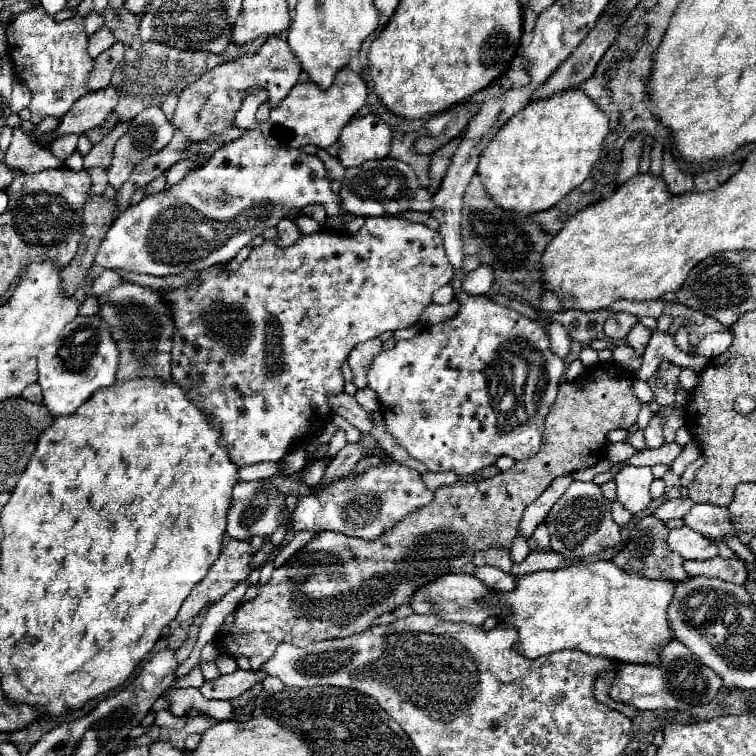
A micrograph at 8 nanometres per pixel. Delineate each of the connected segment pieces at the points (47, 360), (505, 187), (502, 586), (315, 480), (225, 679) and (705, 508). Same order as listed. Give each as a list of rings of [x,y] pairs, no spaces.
[[[78,315],[68,327],[64,327],[60,339],[42,347],[38,353],[38,383],[44,391],[44,405],[54,417],[72,415],[96,389],[114,385],[118,363],[120,351],[108,331],[108,323],[104,323],[100,315]]]
[[[574,87],[568,91],[558,91],[548,99],[530,101],[524,111],[518,111],[516,115],[512,115],[512,119],[508,119],[508,123],[504,123],[504,127],[500,127],[492,143],[488,143],[488,147],[480,153],[478,173],[488,195],[498,207],[524,215],[538,213],[554,207],[566,193],[570,193],[590,175],[594,163],[600,157],[602,143],[608,131],[608,117],[582,89]]]
[[[476,567],[474,577],[478,577],[482,583],[486,583],[490,589],[500,589],[500,591],[514,589],[514,577],[496,567]]]
[[[325,458],[314,461],[304,470],[304,473],[302,474],[302,480],[304,483],[306,483],[306,485],[308,485],[308,487],[314,487],[318,485],[324,476],[327,466],[328,462]]]
[[[236,669],[230,675],[222,675],[220,679],[214,681],[204,681],[204,685],[200,687],[204,699],[236,699],[240,697],[244,691],[248,691],[254,683],[260,683],[266,675],[262,671],[242,671]]]
[[[694,503],[690,513],[684,515],[684,523],[686,527],[696,529],[718,541],[722,541],[726,535],[736,535],[736,529],[732,529],[730,525],[728,509],[712,503]]]

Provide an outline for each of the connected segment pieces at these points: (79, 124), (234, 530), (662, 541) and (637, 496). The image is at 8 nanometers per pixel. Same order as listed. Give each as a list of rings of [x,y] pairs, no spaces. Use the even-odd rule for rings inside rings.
[[[112,87],[84,95],[84,99],[78,99],[72,105],[72,111],[68,111],[68,115],[64,115],[64,119],[60,119],[60,123],[54,131],[40,135],[38,143],[42,147],[46,147],[52,139],[58,139],[58,137],[64,137],[70,133],[82,135],[88,129],[98,127],[108,117],[108,113],[112,113],[112,109],[116,107],[116,99],[118,99],[116,89],[112,89]]]
[[[266,479],[258,481],[238,481],[232,493],[232,505],[228,511],[228,527],[226,533],[238,541],[250,541],[254,535],[270,537],[280,525],[290,525],[290,509],[286,503],[278,501],[280,491]]]
[[[654,515],[642,517],[636,527],[630,531],[628,543],[624,549],[620,549],[614,557],[612,563],[616,563],[620,569],[628,571],[628,573],[638,573],[644,575],[648,579],[670,579],[670,581],[684,581],[688,577],[688,573],[684,571],[682,563],[684,559],[676,553],[672,553],[666,545],[666,537],[668,537],[668,529],[664,527],[664,523],[660,519],[656,519]]]
[[[622,467],[616,473],[616,485],[618,485],[618,501],[632,513],[644,511],[652,497],[650,497],[650,483],[654,481],[654,475],[650,467]]]

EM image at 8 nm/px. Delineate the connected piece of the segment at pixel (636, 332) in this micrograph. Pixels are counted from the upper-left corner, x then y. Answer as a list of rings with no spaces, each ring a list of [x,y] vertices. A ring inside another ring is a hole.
[[[636,323],[636,327],[632,327],[626,339],[628,339],[628,345],[634,347],[642,355],[646,349],[646,343],[650,341],[650,329],[646,329],[642,323]]]

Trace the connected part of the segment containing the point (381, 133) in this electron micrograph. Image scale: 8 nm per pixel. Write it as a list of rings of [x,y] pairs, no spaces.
[[[376,113],[352,119],[340,133],[338,159],[344,167],[362,165],[368,159],[384,159],[392,145],[390,125]]]

